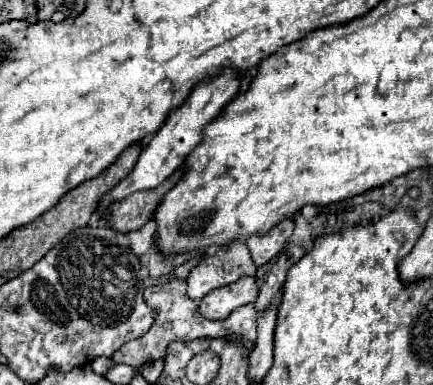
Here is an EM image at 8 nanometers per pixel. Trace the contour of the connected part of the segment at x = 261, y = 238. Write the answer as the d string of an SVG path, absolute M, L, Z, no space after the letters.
M284 219L280 221L274 229L270 229L264 235L252 235L246 245L252 253L252 259L256 263L256 267L268 263L270 259L274 259L286 245L286 241L290 239L294 231L294 221L292 219Z

